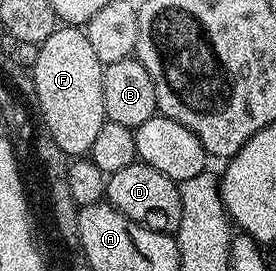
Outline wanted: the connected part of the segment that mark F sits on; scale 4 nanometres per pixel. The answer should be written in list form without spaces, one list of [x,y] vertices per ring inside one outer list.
[[[71,24],[61,25],[46,40],[39,43],[38,60],[30,67],[32,86],[36,89],[36,102],[40,105],[40,114],[44,117],[43,129],[52,137],[54,144],[62,148],[62,152],[69,156],[87,155],[88,149],[98,137],[98,131],[106,121],[104,105],[102,104],[102,76],[104,63],[98,60],[90,40],[86,40],[83,29]]]

